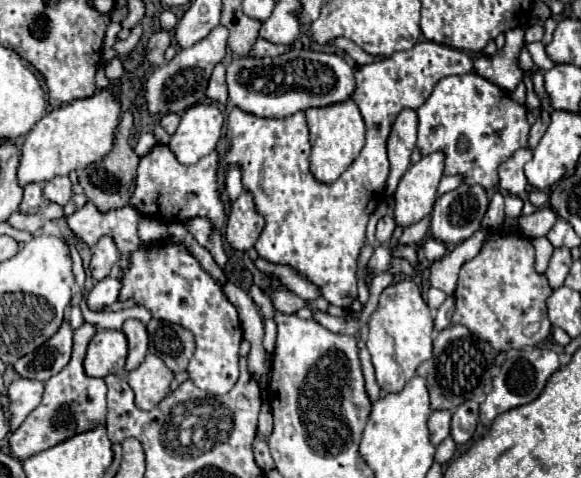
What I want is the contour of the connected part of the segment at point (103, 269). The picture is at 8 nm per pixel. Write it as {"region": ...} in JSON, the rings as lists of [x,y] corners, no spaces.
{"region":[[[103,236],[97,246],[93,248],[93,258],[91,258],[91,276],[95,280],[103,280],[105,276],[109,276],[113,264],[119,260],[119,252],[115,248],[115,242],[111,236]]]}

